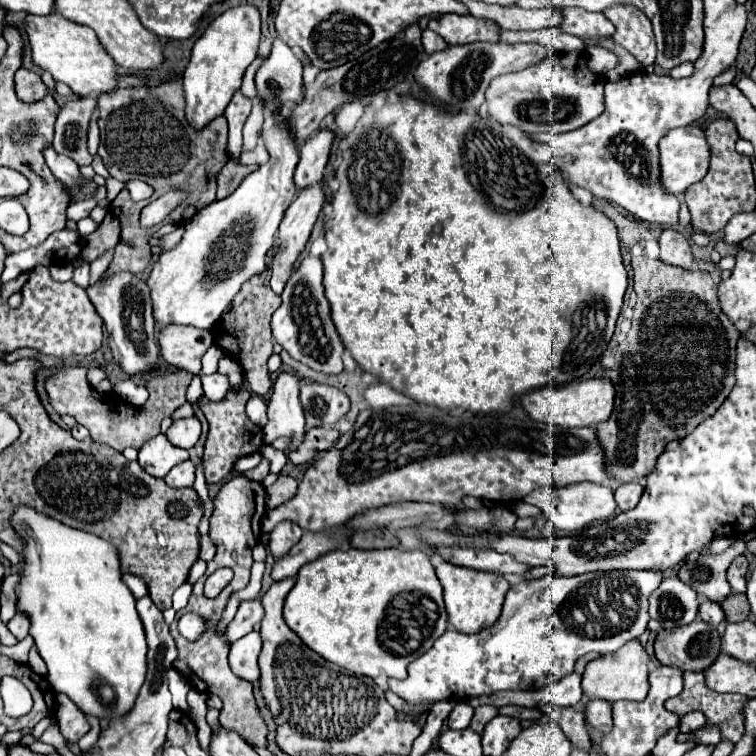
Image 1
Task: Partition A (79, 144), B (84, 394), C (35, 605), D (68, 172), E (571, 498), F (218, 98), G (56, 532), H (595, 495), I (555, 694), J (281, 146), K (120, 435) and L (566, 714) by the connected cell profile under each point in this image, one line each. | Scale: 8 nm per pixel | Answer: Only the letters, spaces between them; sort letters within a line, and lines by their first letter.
A
B K
C G
D
E H
F
I
J
L

